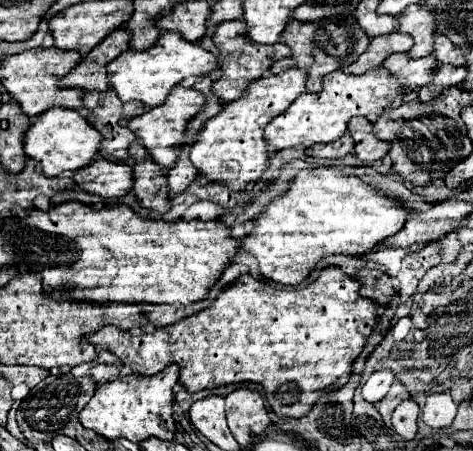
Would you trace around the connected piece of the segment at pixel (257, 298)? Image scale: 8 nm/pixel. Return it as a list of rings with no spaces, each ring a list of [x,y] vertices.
[[[336,266],[324,268],[318,282],[294,290],[276,288],[260,278],[244,274],[238,282],[222,290],[220,298],[210,308],[172,326],[156,328],[152,334],[132,336],[129,331],[108,325],[90,335],[87,341],[96,346],[108,344],[110,352],[114,352],[134,374],[152,376],[162,372],[168,364],[178,364],[180,370],[184,370],[182,374],[186,374],[188,368],[188,392],[238,382],[260,384],[266,388],[268,404],[278,416],[300,418],[308,414],[310,406],[314,406],[326,390],[338,390],[348,382],[354,358],[364,350],[368,336],[378,324],[378,304],[360,296],[358,290],[360,284]]]

